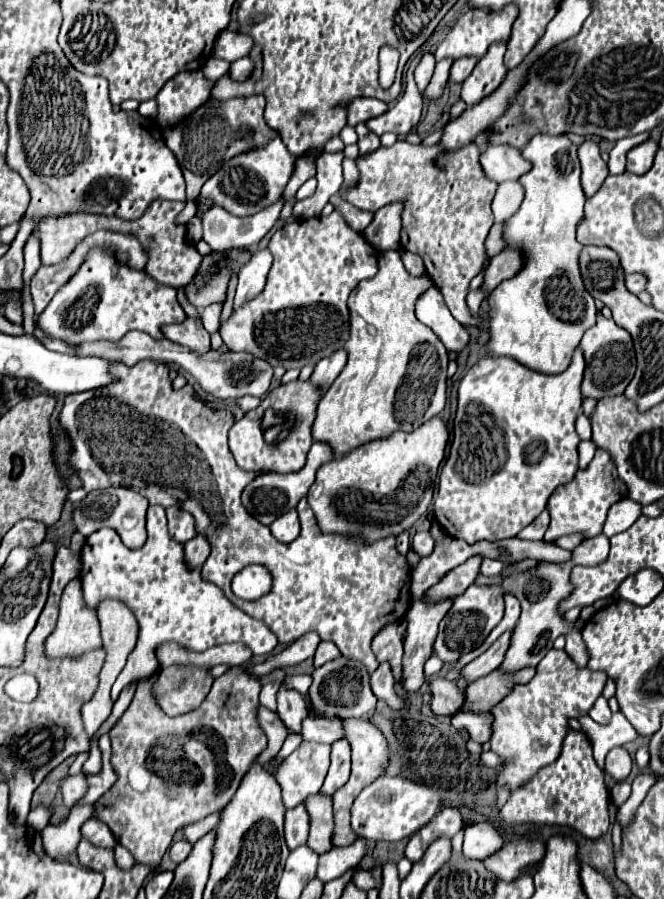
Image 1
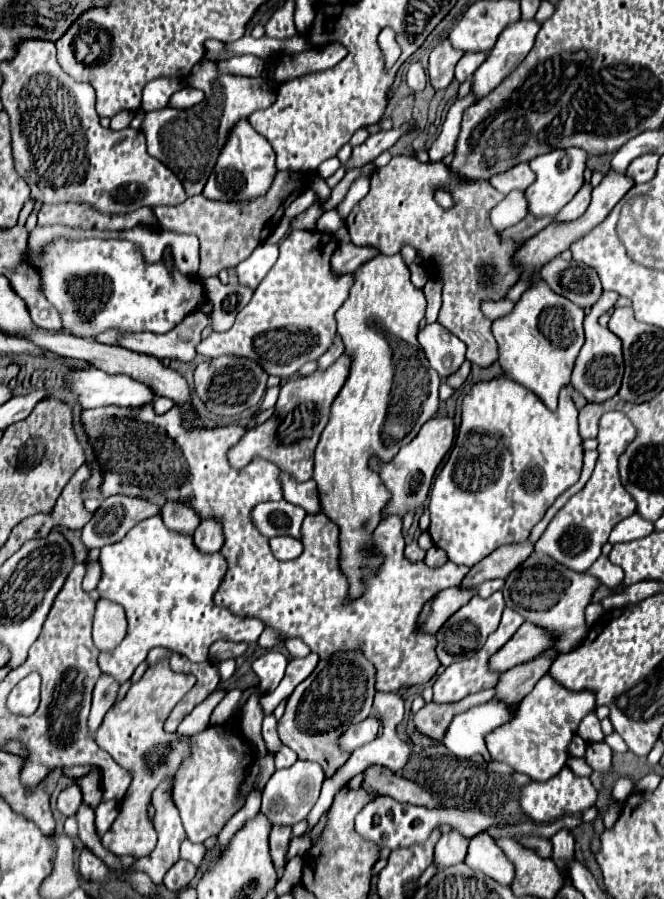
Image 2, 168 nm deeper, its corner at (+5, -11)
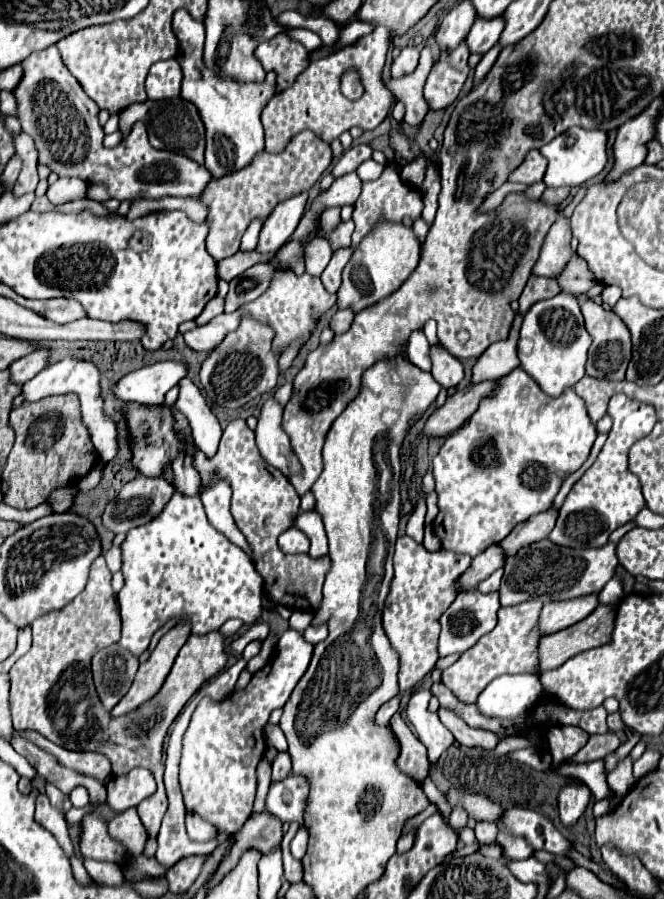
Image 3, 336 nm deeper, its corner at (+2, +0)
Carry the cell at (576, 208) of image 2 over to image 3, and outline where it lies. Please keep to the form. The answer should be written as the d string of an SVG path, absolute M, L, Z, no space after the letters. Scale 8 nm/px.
M559 216L545 238L545 244L543 244L543 250L541 250L537 264L533 268L533 274L557 280L559 278L557 274L563 272L563 268L569 264L569 260L573 256L569 242L571 242L569 220Z

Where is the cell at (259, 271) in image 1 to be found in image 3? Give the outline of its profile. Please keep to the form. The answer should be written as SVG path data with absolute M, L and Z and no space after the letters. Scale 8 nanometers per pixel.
M299 192L295 196L289 196L287 200L281 200L273 208L271 216L267 216L265 220L257 252L261 254L277 252L295 232L301 216L305 214L305 204L307 204L307 192Z

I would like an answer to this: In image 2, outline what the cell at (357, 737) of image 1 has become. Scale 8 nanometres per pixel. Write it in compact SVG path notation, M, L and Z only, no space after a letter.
M370 765L364 769L364 781L362 789L370 795L390 795L396 801L412 803L412 805L424 805L424 807L438 807L440 803L422 787L416 783L404 779L402 775L396 775L384 765Z

